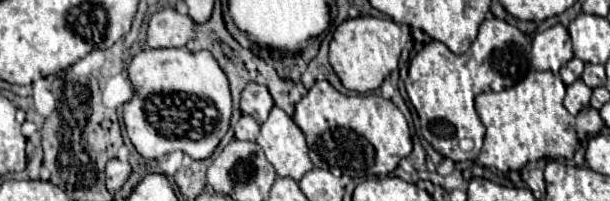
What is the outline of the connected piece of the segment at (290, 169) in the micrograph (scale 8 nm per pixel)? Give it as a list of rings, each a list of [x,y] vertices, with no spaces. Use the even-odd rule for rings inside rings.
[[[278,106],[272,108],[268,120],[262,124],[256,144],[264,150],[266,160],[274,166],[280,178],[300,182],[300,178],[314,168],[308,158],[308,146],[302,130]]]

